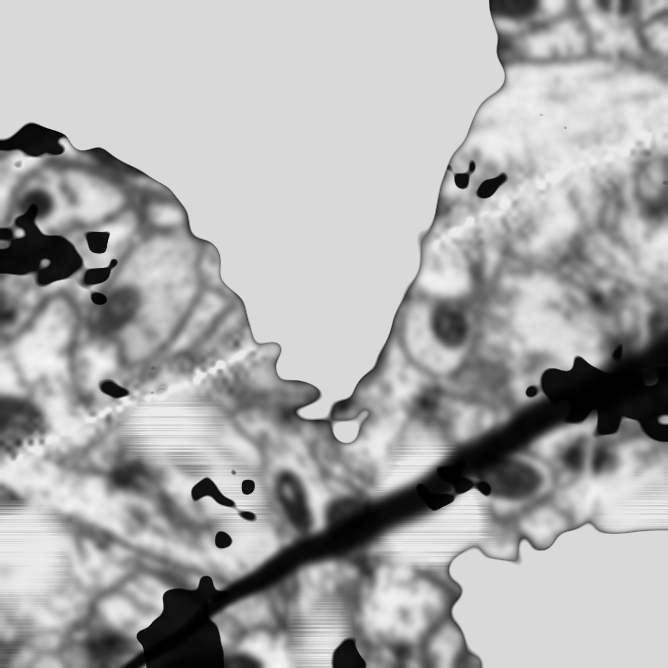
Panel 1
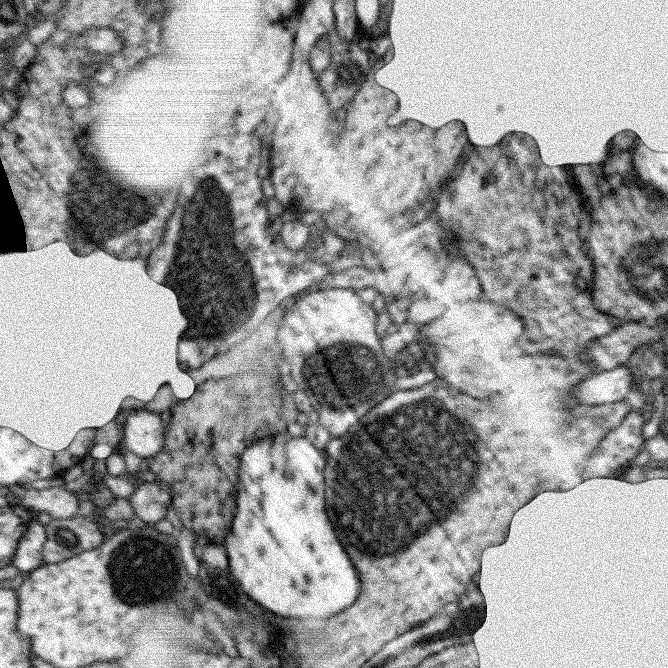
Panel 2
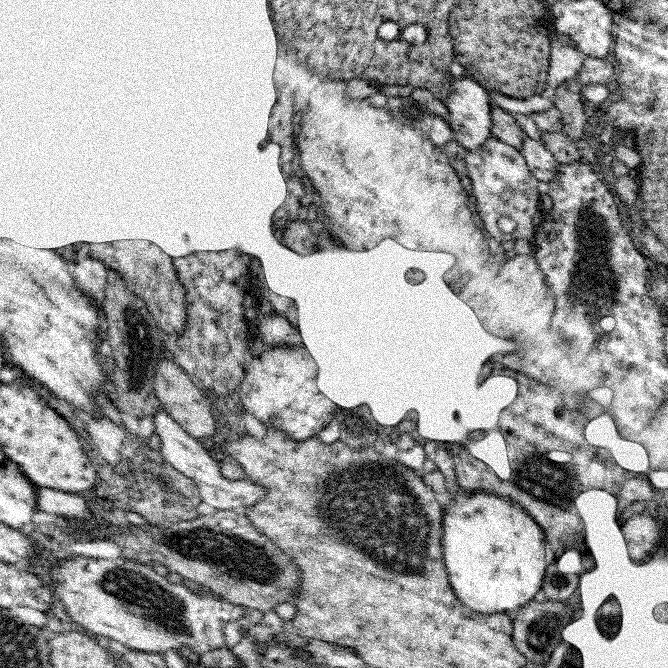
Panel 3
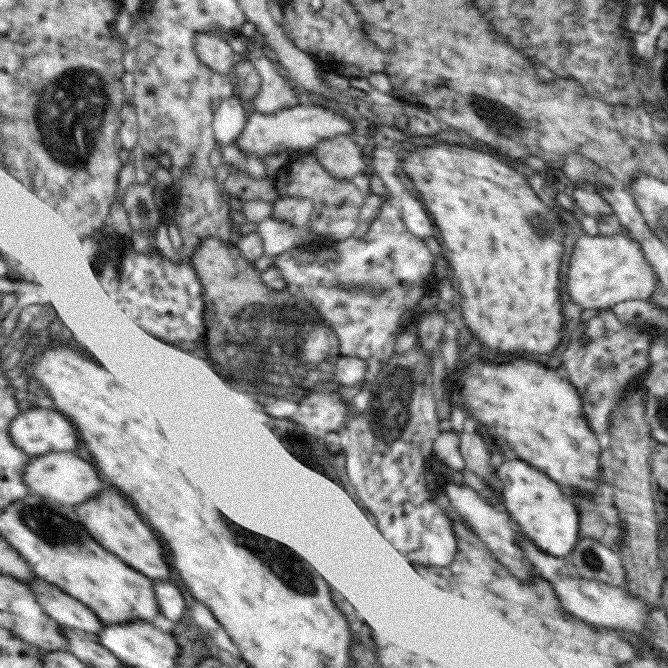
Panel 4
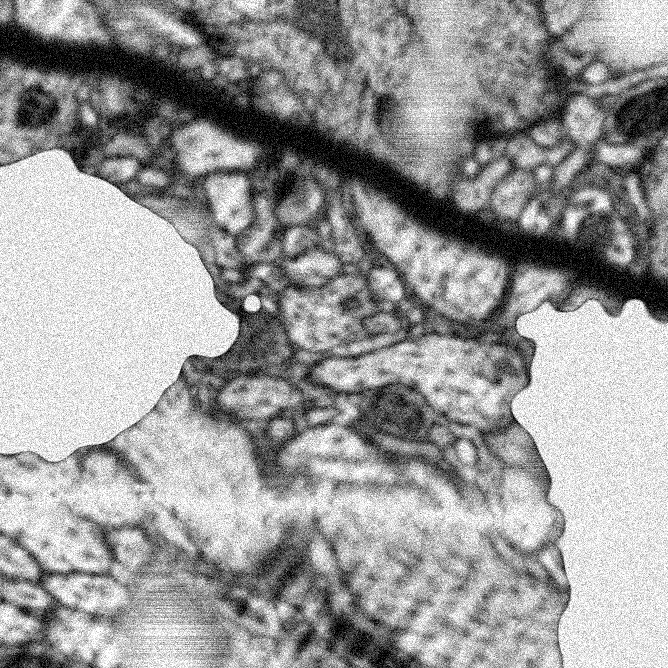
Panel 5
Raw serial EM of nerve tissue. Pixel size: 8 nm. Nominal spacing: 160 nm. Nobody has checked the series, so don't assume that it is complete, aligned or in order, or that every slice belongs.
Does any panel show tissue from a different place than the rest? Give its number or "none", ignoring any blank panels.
1

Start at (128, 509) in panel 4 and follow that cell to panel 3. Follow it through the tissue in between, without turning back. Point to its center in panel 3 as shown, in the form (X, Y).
(38, 442)

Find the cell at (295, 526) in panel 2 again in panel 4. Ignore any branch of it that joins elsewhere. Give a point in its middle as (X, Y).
(538, 507)

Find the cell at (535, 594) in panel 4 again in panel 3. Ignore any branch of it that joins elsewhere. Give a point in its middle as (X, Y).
(364, 529)

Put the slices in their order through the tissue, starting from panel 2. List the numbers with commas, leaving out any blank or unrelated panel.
2, 3, 5, 4

